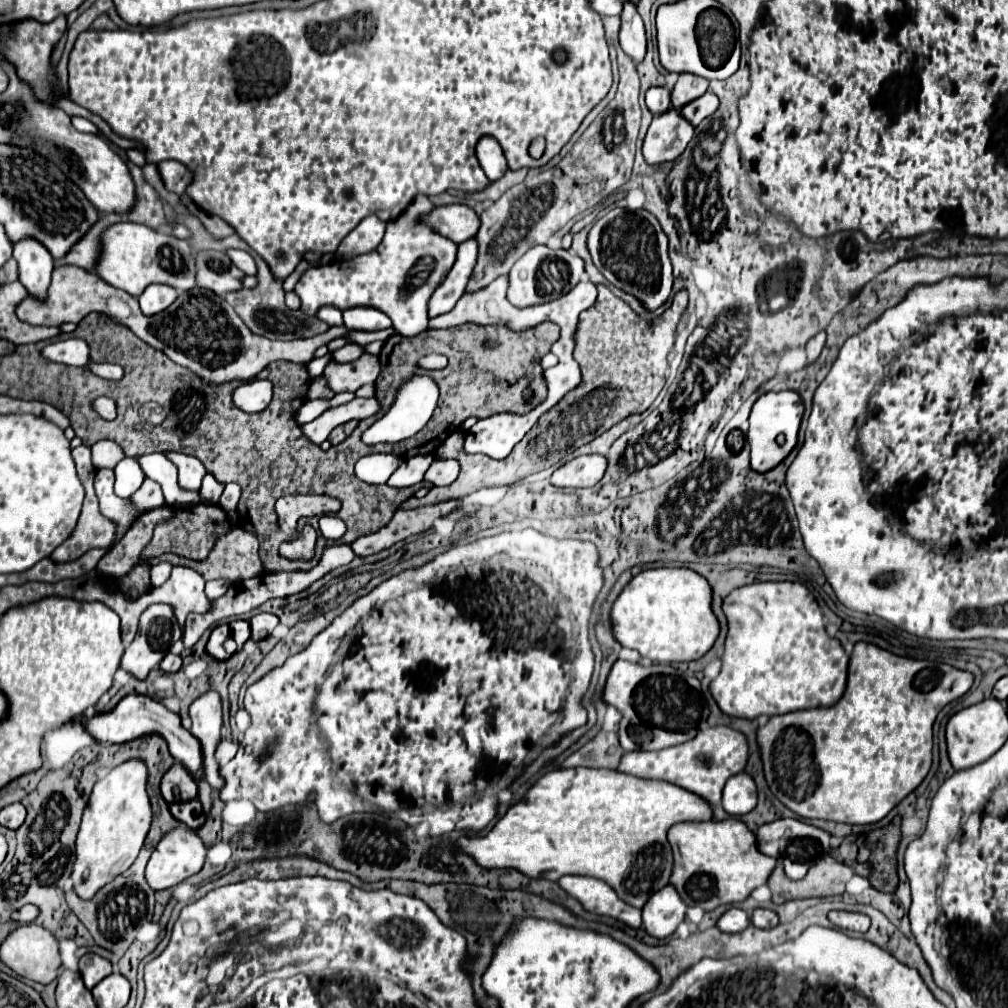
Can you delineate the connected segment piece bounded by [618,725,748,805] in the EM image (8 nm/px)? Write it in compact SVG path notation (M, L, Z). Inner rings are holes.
M718 725L700 731L692 741L668 747L662 751L634 751L626 753L618 765L618 771L632 773L642 779L664 779L678 787L684 787L696 795L702 795L708 803L718 805L722 797L722 789L732 775L744 771L748 763L748 739L744 733Z

